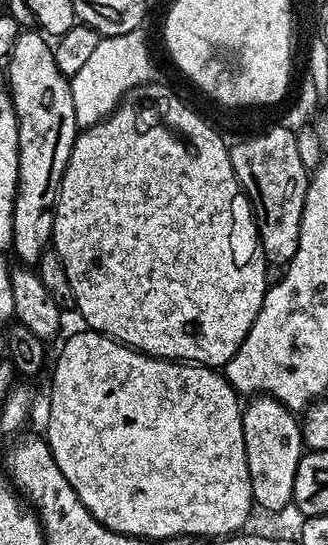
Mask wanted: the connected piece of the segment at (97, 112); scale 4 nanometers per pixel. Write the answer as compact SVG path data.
M138 28L128 32L128 34L102 37L96 49L93 50L92 56L81 66L81 69L77 70L77 74L70 77L70 93L73 94L74 116L81 128L99 124L120 105L122 96L124 99L124 96L130 93L134 87L144 84L154 77L151 52L145 33L146 31L143 28Z

